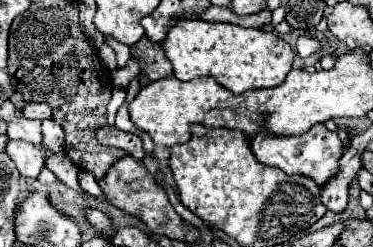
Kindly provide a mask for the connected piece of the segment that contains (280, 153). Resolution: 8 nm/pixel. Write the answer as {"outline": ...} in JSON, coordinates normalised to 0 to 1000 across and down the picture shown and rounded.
{"outline":[[[842,502],[826,534],[804,551],[735,551],[735,543],[718,543],[713,518],[702,518],[676,567],[676,607],[702,664],[751,680],[767,704],[831,713],[853,753],[863,753],[879,721],[890,721],[906,696],[906,648],[922,623],[917,567],[906,559],[901,534],[874,526],[869,502]]]}

